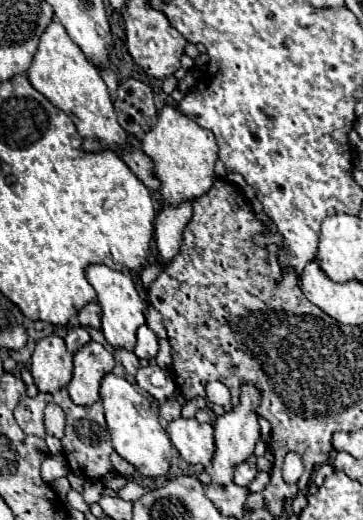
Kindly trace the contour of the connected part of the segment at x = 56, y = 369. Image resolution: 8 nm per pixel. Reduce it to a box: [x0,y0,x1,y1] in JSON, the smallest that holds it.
[31,335,73,395]

